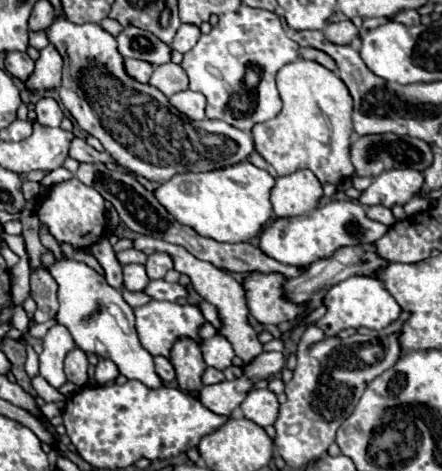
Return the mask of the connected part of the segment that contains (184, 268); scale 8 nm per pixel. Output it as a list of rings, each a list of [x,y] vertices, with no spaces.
[[[138,236],[134,238],[132,246],[136,250],[142,250],[144,254],[154,254],[154,252],[168,252],[174,260],[174,268],[182,274],[186,274],[192,282],[192,288],[210,304],[214,304],[218,308],[218,318],[220,318],[220,330],[218,334],[222,334],[234,348],[236,356],[242,358],[242,362],[250,362],[252,358],[256,358],[260,352],[262,352],[262,344],[258,342],[258,334],[254,332],[254,328],[250,326],[250,320],[248,320],[248,308],[246,308],[246,298],[244,298],[244,292],[242,292],[242,286],[240,282],[236,282],[228,272],[212,266],[210,262],[204,262],[204,260],[198,260],[194,258],[192,254],[188,254],[188,250],[184,250],[182,246],[176,246],[176,244],[170,244],[170,242],[164,242],[160,238],[152,238],[152,236]]]

